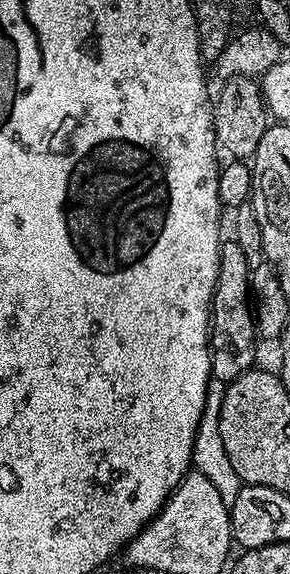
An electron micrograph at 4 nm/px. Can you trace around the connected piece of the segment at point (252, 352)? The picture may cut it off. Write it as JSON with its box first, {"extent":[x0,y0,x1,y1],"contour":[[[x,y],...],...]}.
{"extent":[210,239,256,382],"contour":[[[228,239],[220,246],[218,279],[212,292],[210,310],[210,352],[212,354],[212,377],[222,382],[230,382],[246,370],[253,368],[256,357],[256,318],[254,305],[250,300],[250,268],[246,252],[234,239]]]}

